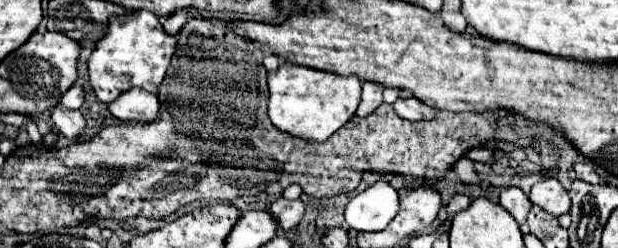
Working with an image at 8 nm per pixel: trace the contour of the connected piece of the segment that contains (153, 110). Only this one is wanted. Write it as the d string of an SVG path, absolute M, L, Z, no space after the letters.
M137 87L125 91L117 101L109 105L109 111L121 121L139 121L139 123L153 123L159 119L161 101L155 93L141 91Z

